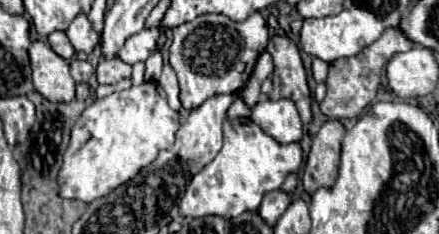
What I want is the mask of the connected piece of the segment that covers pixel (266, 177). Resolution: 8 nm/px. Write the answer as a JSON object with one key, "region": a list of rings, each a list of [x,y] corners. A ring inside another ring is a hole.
{"region":[[[229,118],[223,124],[223,136],[225,140],[221,152],[199,174],[195,174],[187,186],[187,192],[179,204],[185,218],[211,214],[235,218],[241,212],[257,212],[261,198],[271,190],[279,190],[285,176],[297,172],[303,162],[299,142],[279,144],[251,118]]]}

